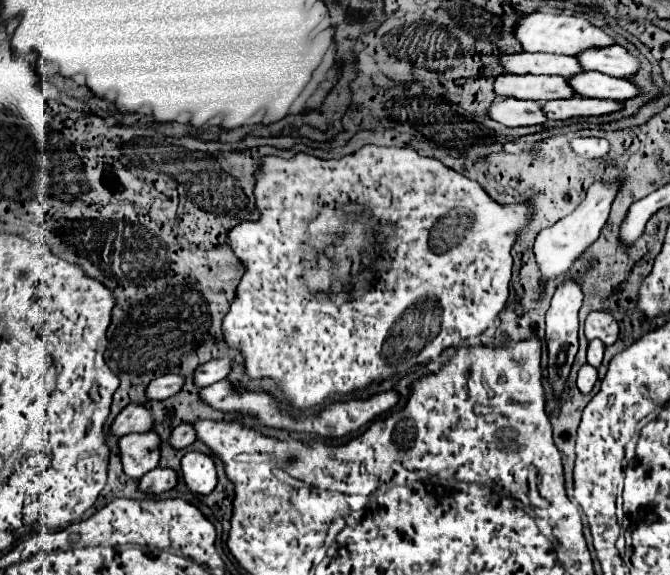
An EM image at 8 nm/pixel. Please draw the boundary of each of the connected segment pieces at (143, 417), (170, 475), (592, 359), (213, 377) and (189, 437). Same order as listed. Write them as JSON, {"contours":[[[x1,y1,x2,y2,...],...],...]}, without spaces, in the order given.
{"contours":[[[133,402,127,408,123,408,121,414,115,418,111,432,115,436,125,436,131,432,149,432,153,428,153,424,155,424,155,420,153,420,151,410,145,404]],[[155,468,139,480,139,490,147,494,161,494,177,486,177,472,171,468]],[[591,340,589,348,587,348,587,364,599,368,601,360,603,360,603,352,605,352,605,344,599,340]],[[219,358,219,360,207,362,205,366,201,366,195,372,195,384,199,388,209,386,209,384,215,384,215,382,219,382,219,380,223,380,223,378,229,376,231,366,233,366,233,360,229,360,229,358]],[[181,424,171,434,171,446,173,448,187,448,195,442,195,428,191,424]]]}

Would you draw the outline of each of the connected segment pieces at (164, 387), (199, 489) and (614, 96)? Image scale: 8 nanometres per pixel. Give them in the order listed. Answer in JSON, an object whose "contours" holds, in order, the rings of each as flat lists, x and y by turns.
{"contours":[[[165,374,161,378,155,378,149,386,147,386,147,398,149,400,167,400,171,396,175,396,177,392,181,392,185,384,185,378,179,374]],[[187,452,181,460,181,472,191,492,209,494,217,486,215,460,203,452]],[[583,72,567,80,569,86,585,96,585,98,601,98,601,100,629,100,641,94,641,88,629,80,619,80,613,76,605,76,601,72]]]}

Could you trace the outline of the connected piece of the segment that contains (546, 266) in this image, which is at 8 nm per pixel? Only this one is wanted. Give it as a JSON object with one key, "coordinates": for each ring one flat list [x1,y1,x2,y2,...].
{"coordinates":[[595,180,587,190,585,200,579,204,579,208,573,214,565,216,557,224,545,228,537,236,533,252,537,256,537,264,539,264,539,270,543,274,543,280,565,274,571,268,571,264,595,242,595,238,599,236,601,228,605,226,605,222,609,218,609,208,611,208,611,202,615,200,617,192,619,192,619,186,615,186,615,182,607,184,603,180]]}

